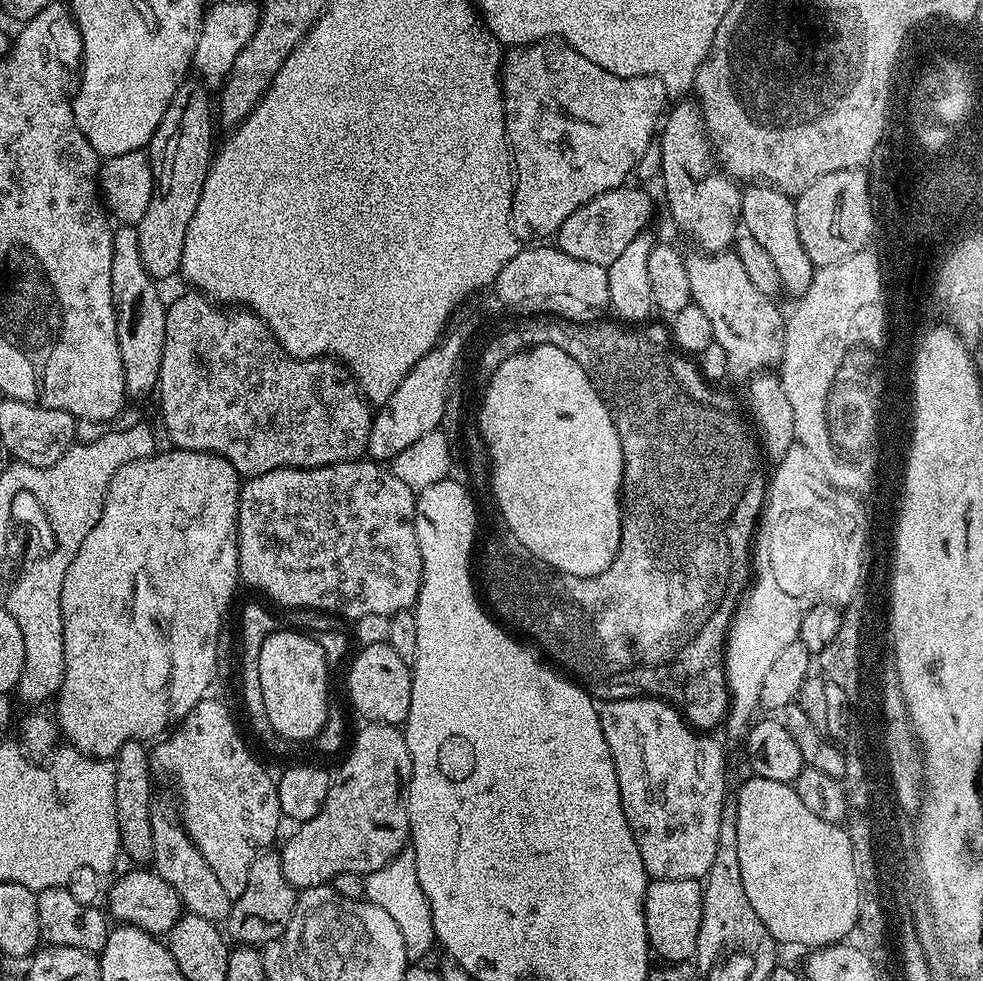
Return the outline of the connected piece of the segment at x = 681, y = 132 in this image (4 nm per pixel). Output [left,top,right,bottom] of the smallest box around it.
[658,98,742,253]

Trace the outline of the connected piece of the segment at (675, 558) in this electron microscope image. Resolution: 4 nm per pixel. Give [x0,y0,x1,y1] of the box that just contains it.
[478,318,766,730]

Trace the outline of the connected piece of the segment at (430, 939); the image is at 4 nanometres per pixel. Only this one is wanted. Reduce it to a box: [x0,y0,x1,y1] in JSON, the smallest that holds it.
[364,850,438,961]

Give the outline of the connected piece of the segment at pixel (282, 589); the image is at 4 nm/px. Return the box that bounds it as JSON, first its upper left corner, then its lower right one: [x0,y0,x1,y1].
[238,458,424,622]

